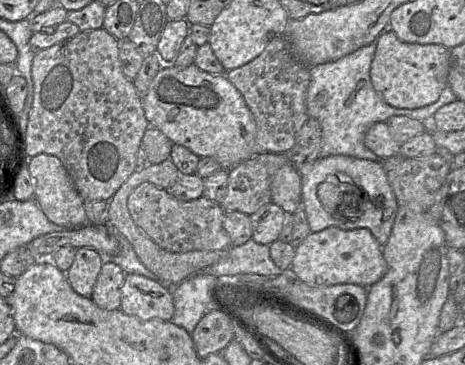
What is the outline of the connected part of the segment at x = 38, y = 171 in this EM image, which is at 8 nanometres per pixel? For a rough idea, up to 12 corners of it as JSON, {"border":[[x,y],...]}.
{"border":[[58,157],[28,158],[34,199],[64,229],[89,224]]}

